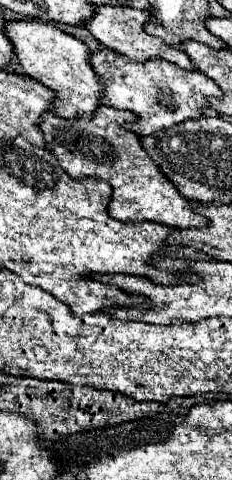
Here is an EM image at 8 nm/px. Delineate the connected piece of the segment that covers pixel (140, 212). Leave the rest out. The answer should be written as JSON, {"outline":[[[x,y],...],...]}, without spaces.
{"outline":[[[102,107],[100,111],[96,111],[96,119],[90,119],[88,123],[68,123],[66,119],[60,119],[58,115],[44,115],[40,119],[42,125],[42,133],[46,139],[46,147],[52,151],[52,155],[58,159],[60,167],[72,175],[74,179],[104,179],[110,187],[112,187],[112,201],[108,205],[108,213],[118,219],[118,221],[152,221],[152,223],[160,223],[160,225],[168,225],[168,227],[184,227],[184,229],[200,229],[206,227],[210,221],[202,215],[198,215],[192,207],[190,201],[176,189],[176,185],[158,169],[158,165],[154,163],[154,159],[146,153],[146,149],[140,143],[140,137],[136,137],[132,131],[128,131],[124,127],[126,121],[138,121],[134,113],[128,111],[120,111],[120,109],[112,109],[112,107]]]}

